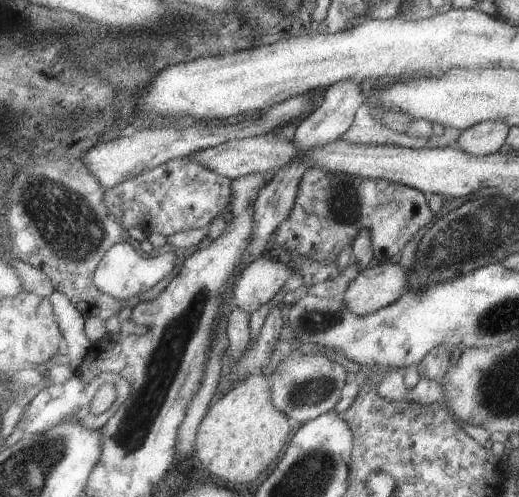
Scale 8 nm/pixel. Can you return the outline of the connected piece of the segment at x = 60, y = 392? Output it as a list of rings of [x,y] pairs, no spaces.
[[[102,372],[95,380],[85,383],[79,374],[76,373],[65,384],[55,384],[43,389],[27,409],[23,422],[21,422],[21,427],[24,430],[29,430],[29,432],[47,433],[50,429],[63,423],[67,416],[74,414],[75,418],[79,418],[87,428],[103,429],[115,414],[113,412],[104,412],[100,415],[95,414],[92,409],[92,402],[95,400],[101,387],[107,383],[116,384],[118,389],[121,390],[120,406],[123,406],[133,392],[133,385],[124,376],[114,372]]]

